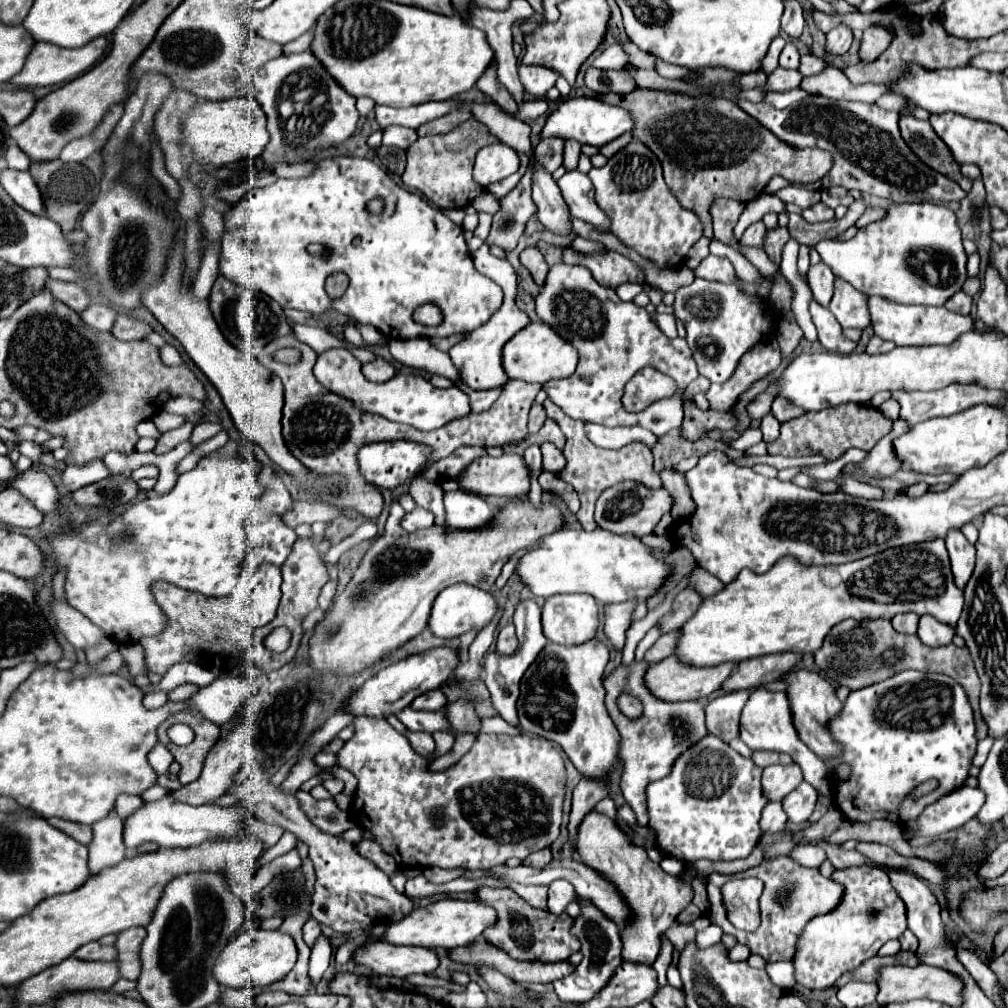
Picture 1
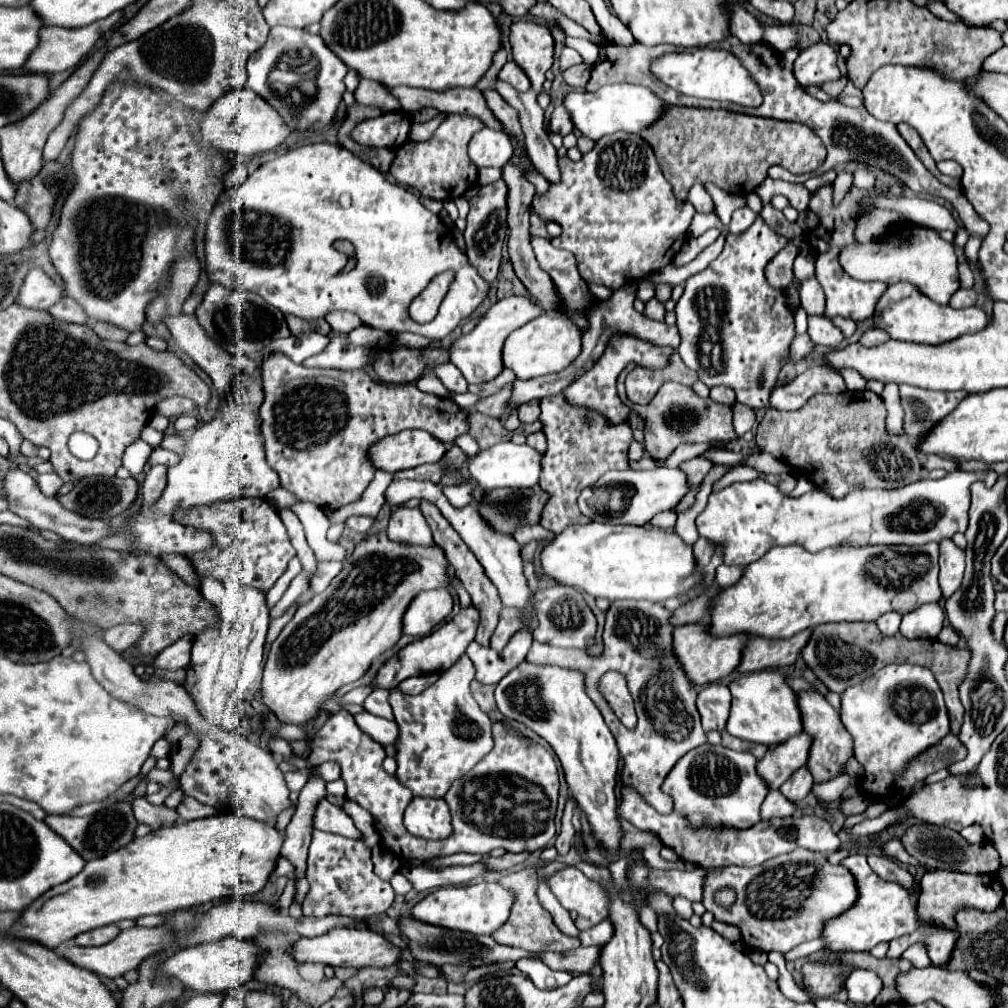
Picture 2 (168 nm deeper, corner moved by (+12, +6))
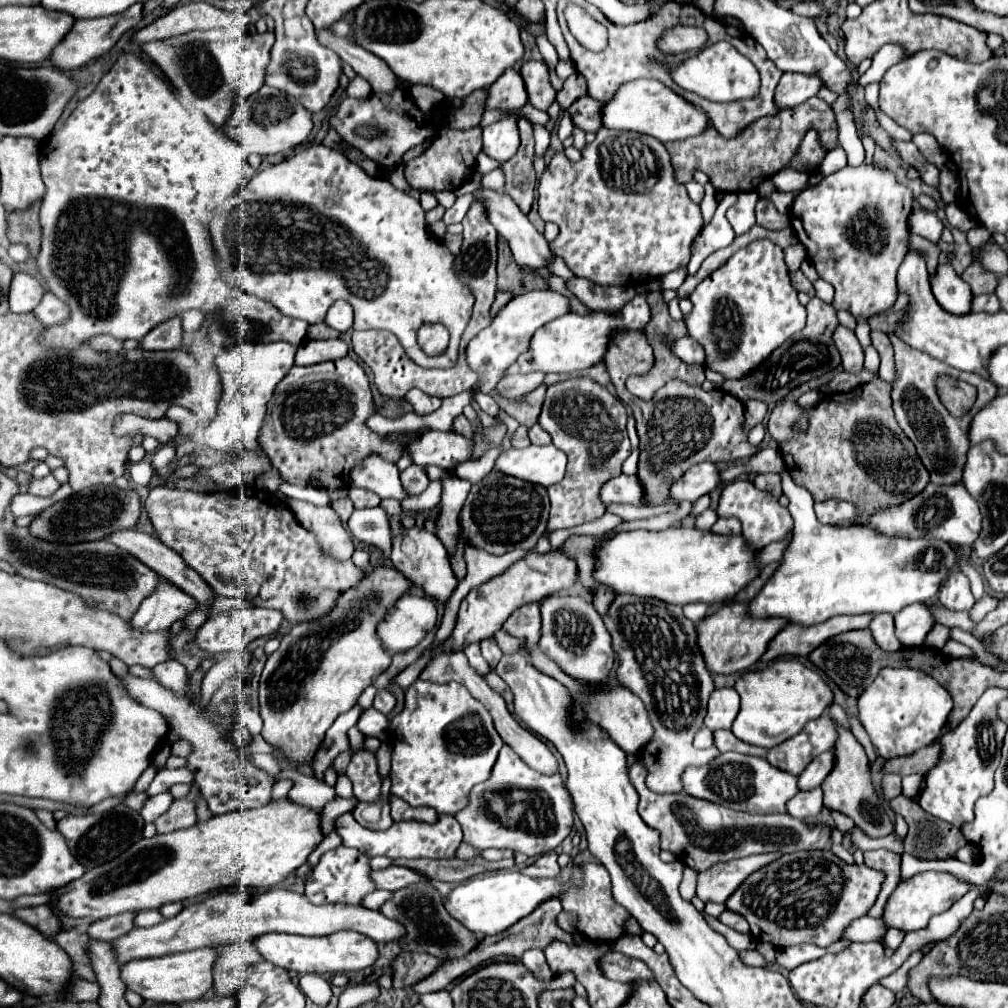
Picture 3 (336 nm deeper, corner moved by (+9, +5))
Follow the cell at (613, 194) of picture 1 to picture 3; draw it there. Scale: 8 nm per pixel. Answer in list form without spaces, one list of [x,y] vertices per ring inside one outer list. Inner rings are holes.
[[[599,129],[595,141],[583,149],[579,163],[571,163],[565,153],[555,153],[539,179],[537,195],[541,219],[553,221],[561,229],[559,237],[551,241],[555,255],[563,257],[577,277],[605,287],[643,283],[651,277],[663,277],[679,265],[687,265],[691,243],[703,229],[699,205],[689,199],[683,185],[677,185],[665,145],[641,133]]]

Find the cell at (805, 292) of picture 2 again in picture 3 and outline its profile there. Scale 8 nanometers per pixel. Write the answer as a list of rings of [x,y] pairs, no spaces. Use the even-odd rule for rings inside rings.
[[[811,297],[811,301],[807,303],[805,329],[801,333],[797,333],[795,337],[791,337],[791,341],[787,341],[787,345],[775,349],[775,353],[771,353],[767,363],[763,363],[757,369],[757,373],[755,373],[755,377],[751,377],[751,381],[725,381],[723,391],[731,393],[733,397],[739,397],[739,401],[759,399],[759,401],[765,401],[767,405],[781,401],[793,387],[797,387],[813,377],[821,377],[839,367],[841,359],[831,341],[831,333],[835,327],[837,327],[835,309],[829,303],[821,301],[819,297]]]

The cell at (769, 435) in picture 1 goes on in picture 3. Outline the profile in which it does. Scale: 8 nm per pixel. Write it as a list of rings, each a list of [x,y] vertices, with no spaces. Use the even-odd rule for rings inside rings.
[[[757,239],[729,257],[725,265],[703,279],[689,295],[693,309],[685,315],[689,335],[705,349],[705,369],[721,373],[725,379],[743,379],[751,375],[767,357],[781,347],[791,335],[805,327],[805,307],[797,299],[797,291],[791,287],[789,273],[783,261],[783,249],[771,239]]]

